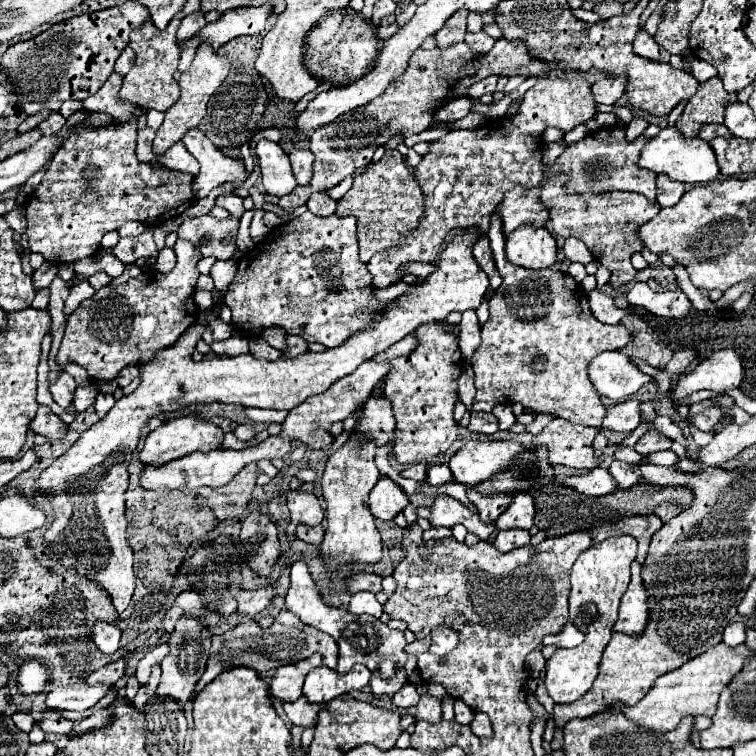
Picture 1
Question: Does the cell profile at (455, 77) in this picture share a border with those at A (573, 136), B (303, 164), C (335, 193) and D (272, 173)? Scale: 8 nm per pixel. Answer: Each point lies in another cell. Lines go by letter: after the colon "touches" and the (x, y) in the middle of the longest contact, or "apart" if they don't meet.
A: apart
B: touches (312, 168)
C: touches (341, 181)
D: touches (289, 193)

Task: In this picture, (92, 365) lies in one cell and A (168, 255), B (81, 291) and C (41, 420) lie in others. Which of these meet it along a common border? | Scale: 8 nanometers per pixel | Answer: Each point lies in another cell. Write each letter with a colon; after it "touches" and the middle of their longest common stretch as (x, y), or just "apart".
A: touches (174, 265)
B: touches (80, 303)
C: apart

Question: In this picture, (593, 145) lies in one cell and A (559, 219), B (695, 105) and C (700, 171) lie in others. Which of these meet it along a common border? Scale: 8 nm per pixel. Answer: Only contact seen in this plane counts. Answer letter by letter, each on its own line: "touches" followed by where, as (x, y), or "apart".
A: touches (596, 191)
B: apart
C: touches (639, 158)

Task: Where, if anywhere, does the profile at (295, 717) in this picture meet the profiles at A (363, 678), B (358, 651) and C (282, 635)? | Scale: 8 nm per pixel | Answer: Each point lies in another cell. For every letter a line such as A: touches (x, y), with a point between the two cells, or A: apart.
A: touches (311, 702)
B: apart
C: apart

